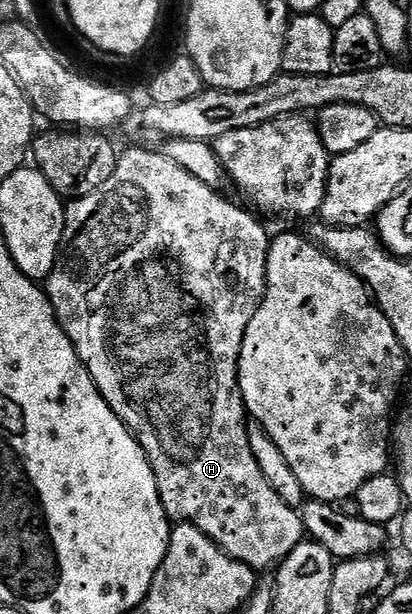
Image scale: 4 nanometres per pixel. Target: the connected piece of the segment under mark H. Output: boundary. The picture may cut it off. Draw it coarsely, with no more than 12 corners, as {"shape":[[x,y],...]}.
{"shape":[[132,148],[67,201],[56,320],[169,521],[306,536],[238,362],[270,232]]}

